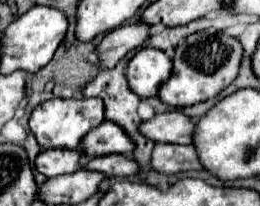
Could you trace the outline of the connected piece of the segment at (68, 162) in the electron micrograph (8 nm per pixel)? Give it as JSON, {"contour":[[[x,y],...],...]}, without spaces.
{"contour":[[[42,150],[36,156],[36,170],[46,178],[54,178],[60,174],[72,174],[78,170],[82,152],[80,150]]]}

